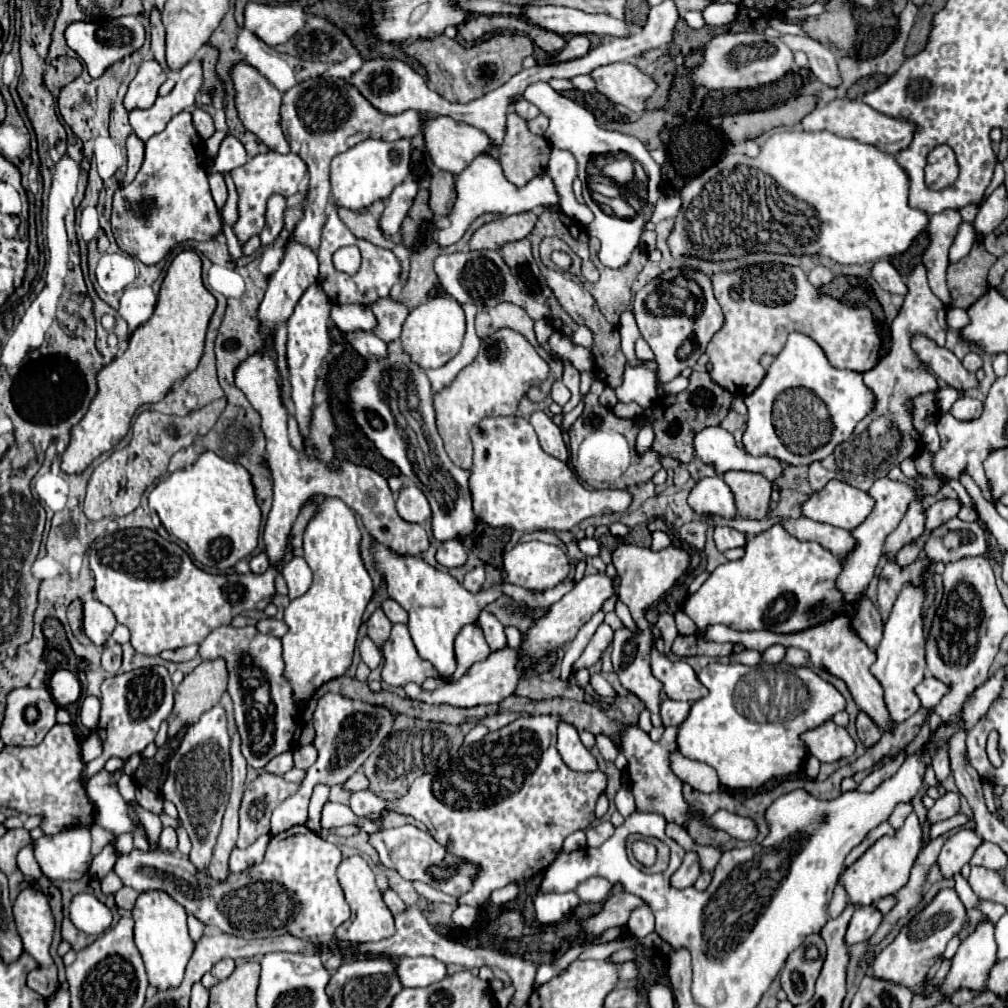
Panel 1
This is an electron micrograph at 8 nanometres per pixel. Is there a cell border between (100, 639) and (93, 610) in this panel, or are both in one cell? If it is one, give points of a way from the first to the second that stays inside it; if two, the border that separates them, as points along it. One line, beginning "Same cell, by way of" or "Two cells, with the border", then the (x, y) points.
Same cell, by way of (93, 624)

